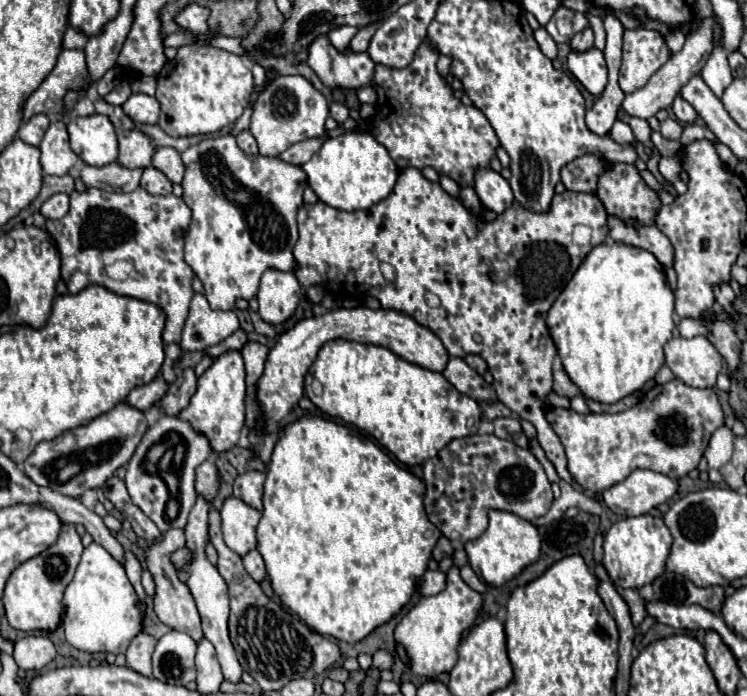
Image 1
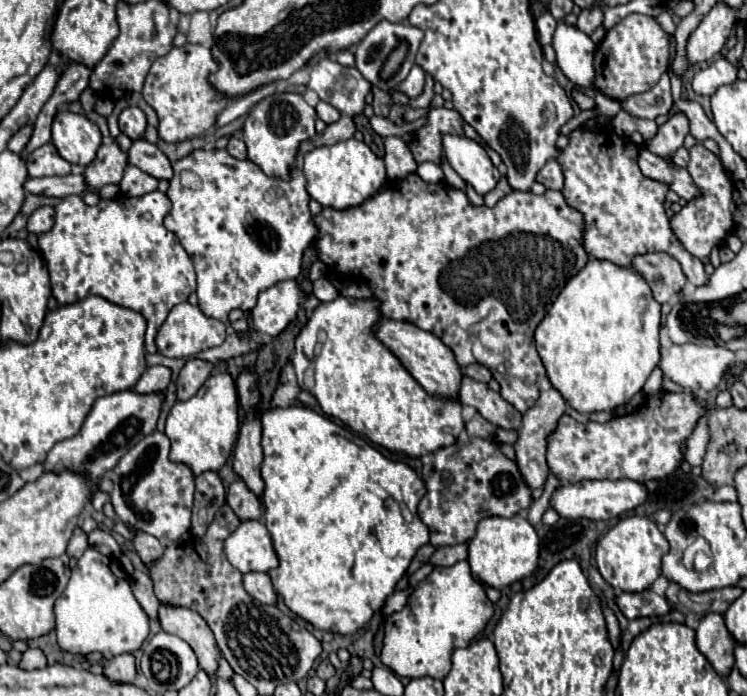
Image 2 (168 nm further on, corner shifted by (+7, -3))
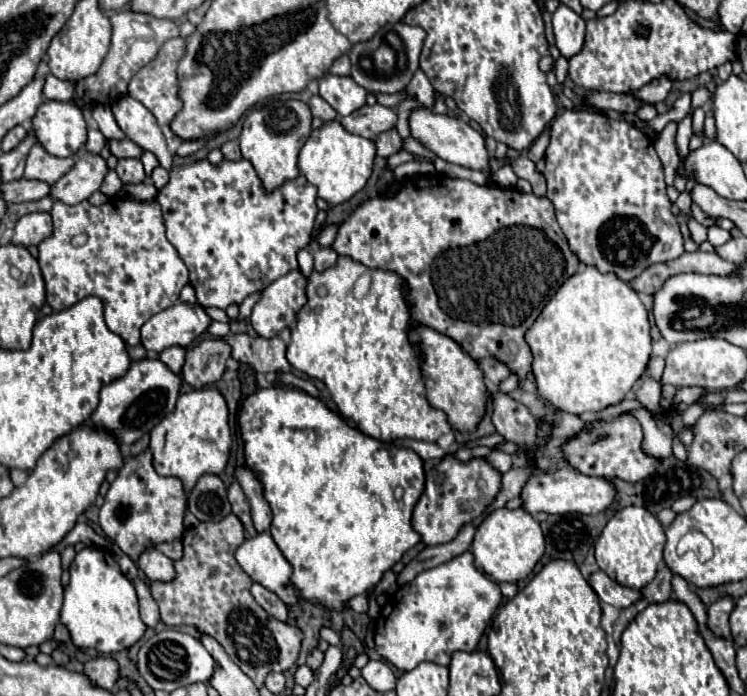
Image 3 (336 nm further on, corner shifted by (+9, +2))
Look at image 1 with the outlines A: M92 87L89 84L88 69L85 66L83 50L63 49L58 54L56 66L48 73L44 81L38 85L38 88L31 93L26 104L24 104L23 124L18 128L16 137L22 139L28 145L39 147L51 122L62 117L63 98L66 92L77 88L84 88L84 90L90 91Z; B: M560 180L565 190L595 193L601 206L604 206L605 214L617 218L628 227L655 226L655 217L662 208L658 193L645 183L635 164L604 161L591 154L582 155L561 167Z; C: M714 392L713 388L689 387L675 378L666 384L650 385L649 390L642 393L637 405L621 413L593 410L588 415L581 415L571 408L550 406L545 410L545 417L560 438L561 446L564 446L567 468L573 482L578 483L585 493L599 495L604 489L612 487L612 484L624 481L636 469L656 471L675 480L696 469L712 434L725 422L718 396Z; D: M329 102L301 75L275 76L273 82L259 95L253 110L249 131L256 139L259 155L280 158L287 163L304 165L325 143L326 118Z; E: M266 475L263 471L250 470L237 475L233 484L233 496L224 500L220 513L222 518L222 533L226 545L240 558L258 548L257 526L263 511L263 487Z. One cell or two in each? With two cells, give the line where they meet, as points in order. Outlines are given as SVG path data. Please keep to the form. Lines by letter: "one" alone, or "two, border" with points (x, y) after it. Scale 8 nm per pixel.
A: two, border (51, 121), (43, 113), (36, 113), (23, 122)
B: two, border (604, 161), (604, 168), (596, 177), (595, 192)
C: one
D: two, border (321, 136), (314, 136), (294, 142), (279, 157)
E: two, border (233, 496), (240, 498), (248, 505), (260, 511)

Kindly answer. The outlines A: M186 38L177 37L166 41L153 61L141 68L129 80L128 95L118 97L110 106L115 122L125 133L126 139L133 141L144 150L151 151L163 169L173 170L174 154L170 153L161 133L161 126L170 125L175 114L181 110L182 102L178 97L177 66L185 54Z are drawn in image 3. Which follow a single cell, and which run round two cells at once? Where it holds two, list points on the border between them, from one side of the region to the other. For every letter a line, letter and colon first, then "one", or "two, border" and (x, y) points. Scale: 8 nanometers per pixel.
A: two, border (128, 96), (138, 100), (153, 115), (160, 127)

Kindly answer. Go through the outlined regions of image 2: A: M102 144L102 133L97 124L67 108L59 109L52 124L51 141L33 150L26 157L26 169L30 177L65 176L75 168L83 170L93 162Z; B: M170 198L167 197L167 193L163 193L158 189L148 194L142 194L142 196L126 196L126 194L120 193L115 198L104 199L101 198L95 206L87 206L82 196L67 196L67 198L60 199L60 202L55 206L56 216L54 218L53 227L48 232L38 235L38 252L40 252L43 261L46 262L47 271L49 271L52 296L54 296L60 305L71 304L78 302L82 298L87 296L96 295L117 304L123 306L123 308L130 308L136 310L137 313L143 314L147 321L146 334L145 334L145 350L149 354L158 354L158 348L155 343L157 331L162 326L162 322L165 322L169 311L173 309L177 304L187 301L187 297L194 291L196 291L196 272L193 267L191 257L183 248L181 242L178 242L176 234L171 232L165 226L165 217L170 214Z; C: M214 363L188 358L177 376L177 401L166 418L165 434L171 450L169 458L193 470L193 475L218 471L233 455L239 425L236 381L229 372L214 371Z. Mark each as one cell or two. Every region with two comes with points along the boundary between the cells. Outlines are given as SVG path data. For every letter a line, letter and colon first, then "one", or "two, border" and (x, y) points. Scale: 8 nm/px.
A: two, border (51, 140), (56, 151), (74, 166)
B: one
C: two, border (215, 371), (193, 395), (186, 400), (178, 401)

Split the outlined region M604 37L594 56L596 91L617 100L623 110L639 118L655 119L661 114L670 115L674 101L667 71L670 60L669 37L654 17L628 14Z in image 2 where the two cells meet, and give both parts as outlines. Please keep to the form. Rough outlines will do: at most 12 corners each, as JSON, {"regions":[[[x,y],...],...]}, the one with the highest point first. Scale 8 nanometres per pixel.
{"regions":[[[628,14],[594,56],[596,91],[617,100],[656,86],[669,37]],[[669,73],[653,88],[622,99],[622,109],[633,116],[655,119],[670,115]]]}

